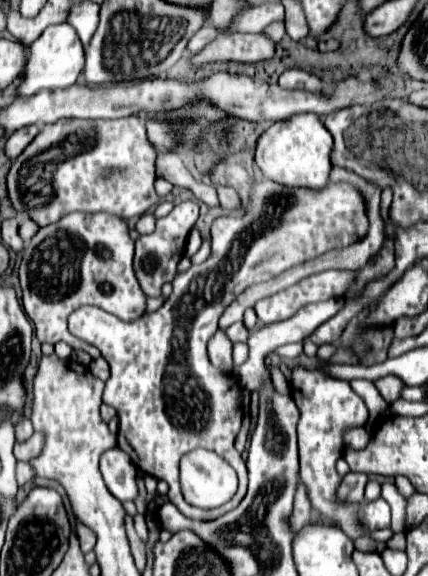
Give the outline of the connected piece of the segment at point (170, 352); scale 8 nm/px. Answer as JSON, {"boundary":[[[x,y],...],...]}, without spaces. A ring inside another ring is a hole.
{"boundary":[[[262,180],[262,182],[256,182],[252,188],[248,212],[244,212],[242,216],[222,216],[214,220],[210,258],[204,264],[192,266],[188,272],[178,274],[174,278],[172,282],[174,292],[162,304],[162,308],[158,308],[152,314],[144,314],[136,322],[122,322],[114,314],[108,314],[96,306],[80,306],[78,310],[70,314],[68,318],[70,332],[78,336],[80,340],[96,346],[106,358],[106,362],[110,364],[110,378],[106,380],[104,402],[114,406],[120,418],[118,448],[124,450],[142,472],[154,478],[166,480],[170,486],[168,490],[170,502],[176,504],[176,508],[182,510],[182,514],[186,514],[188,518],[214,520],[234,510],[244,498],[246,484],[248,484],[246,464],[240,452],[234,448],[234,440],[242,426],[242,402],[240,402],[242,386],[238,386],[238,380],[232,374],[222,374],[222,370],[214,368],[206,354],[206,344],[212,338],[212,334],[218,330],[218,318],[222,316],[224,308],[242,290],[246,290],[246,286],[266,282],[274,278],[276,274],[282,274],[290,266],[316,258],[318,254],[324,254],[326,250],[358,242],[366,236],[366,232],[368,232],[366,206],[362,202],[362,196],[354,192],[352,186],[328,184],[322,190],[308,190],[308,188],[286,190],[272,180]],[[194,448],[214,450],[216,454],[226,458],[226,462],[238,474],[238,480],[240,480],[238,496],[216,510],[202,510],[202,508],[190,506],[182,498],[180,482],[178,482],[178,462],[186,452]]]}

